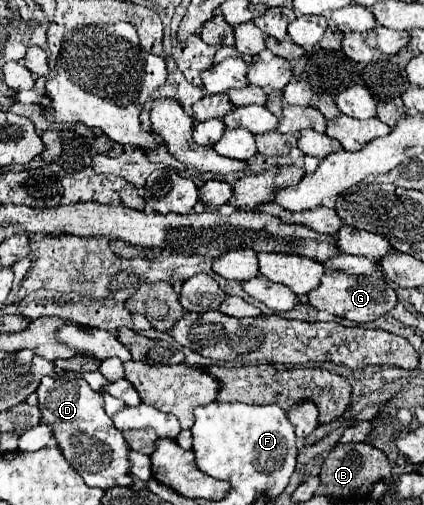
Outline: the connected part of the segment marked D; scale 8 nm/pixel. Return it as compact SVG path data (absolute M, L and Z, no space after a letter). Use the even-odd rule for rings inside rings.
M65 374L63 378L45 376L37 388L39 410L43 422L53 430L59 450L63 450L65 460L81 474L87 486L95 488L113 488L113 486L129 486L129 446L123 440L123 434L113 426L113 420L103 410L103 398L99 392L91 390L91 386L77 378L79 374Z

